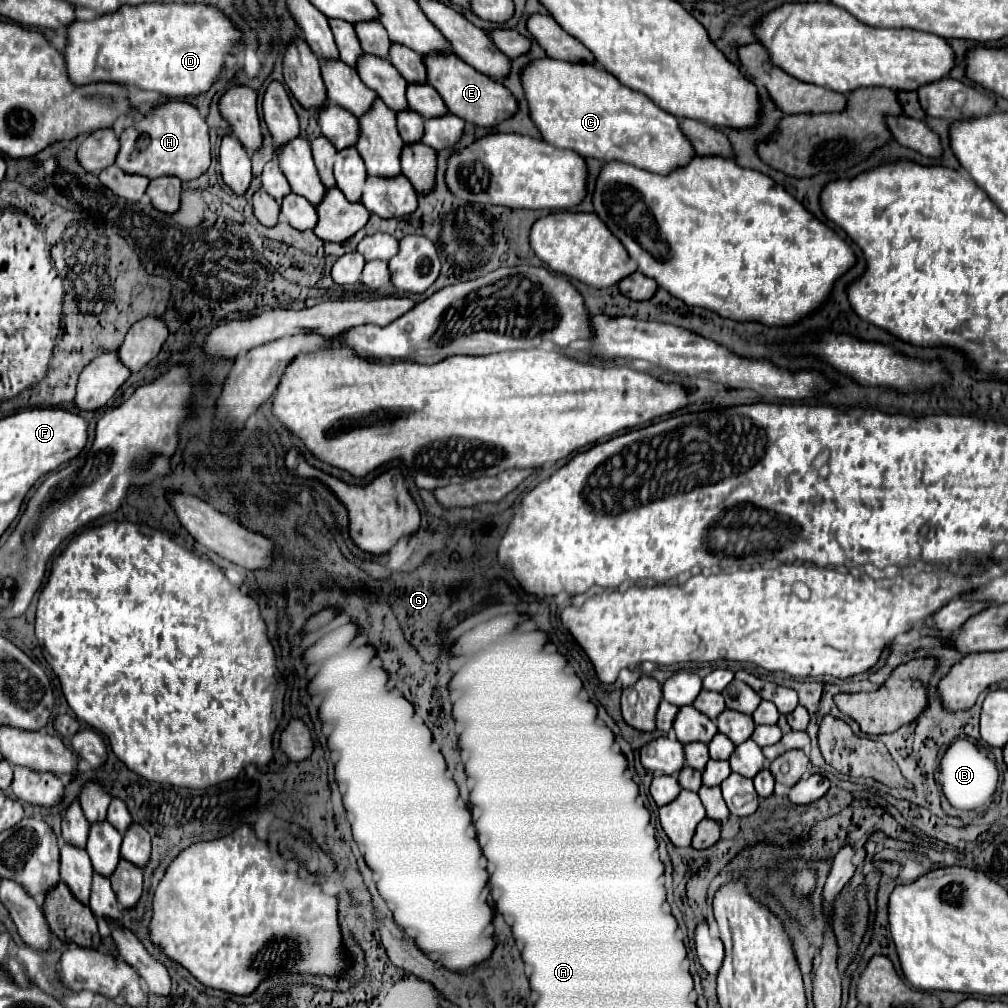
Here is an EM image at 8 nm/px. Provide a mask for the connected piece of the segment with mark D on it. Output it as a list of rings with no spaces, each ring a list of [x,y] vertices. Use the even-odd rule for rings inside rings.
[[[145,3],[139,7],[121,7],[115,13],[101,15],[95,21],[75,21],[67,29],[69,45],[65,49],[67,73],[75,85],[91,81],[111,81],[137,85],[145,91],[161,91],[169,97],[201,95],[211,89],[223,71],[225,57],[243,41],[243,33],[217,7],[203,3]]]

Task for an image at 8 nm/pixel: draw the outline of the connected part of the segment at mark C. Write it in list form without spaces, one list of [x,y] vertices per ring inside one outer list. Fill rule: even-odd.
[[[539,59],[523,69],[523,87],[529,101],[531,119],[537,123],[541,137],[561,149],[573,149],[581,157],[593,157],[603,163],[621,161],[633,167],[669,175],[673,169],[689,165],[697,155],[687,135],[681,131],[677,117],[657,107],[647,95],[625,87],[613,73],[591,63],[567,63],[557,59]]]

